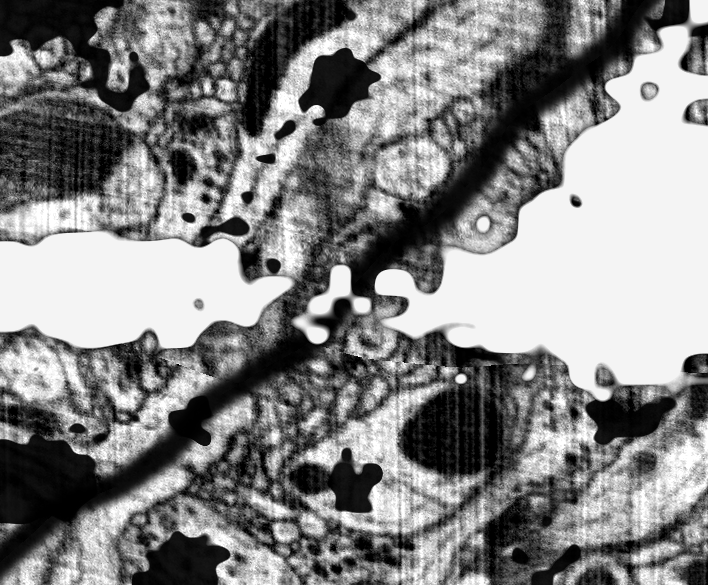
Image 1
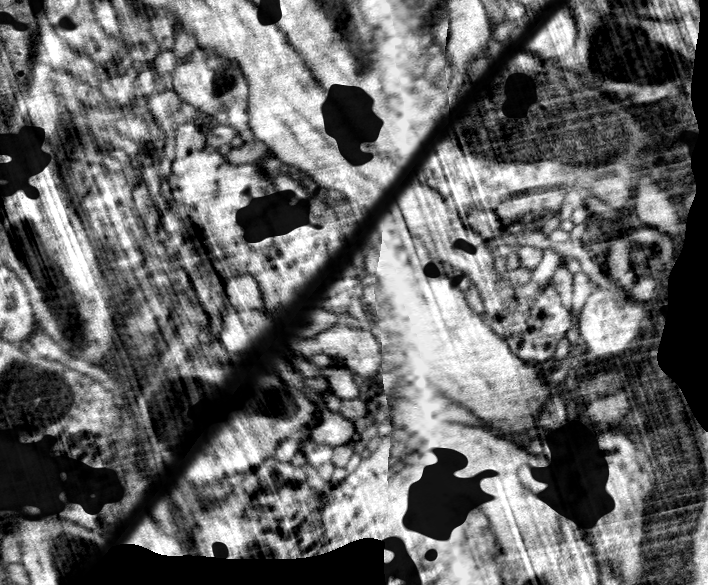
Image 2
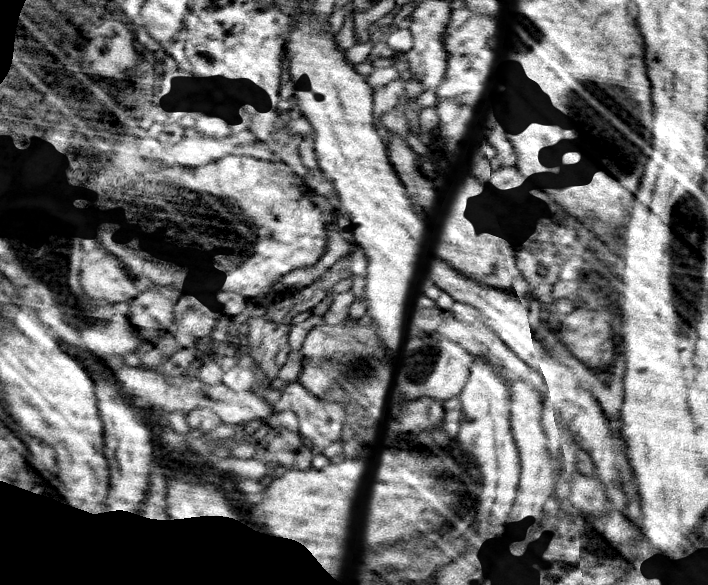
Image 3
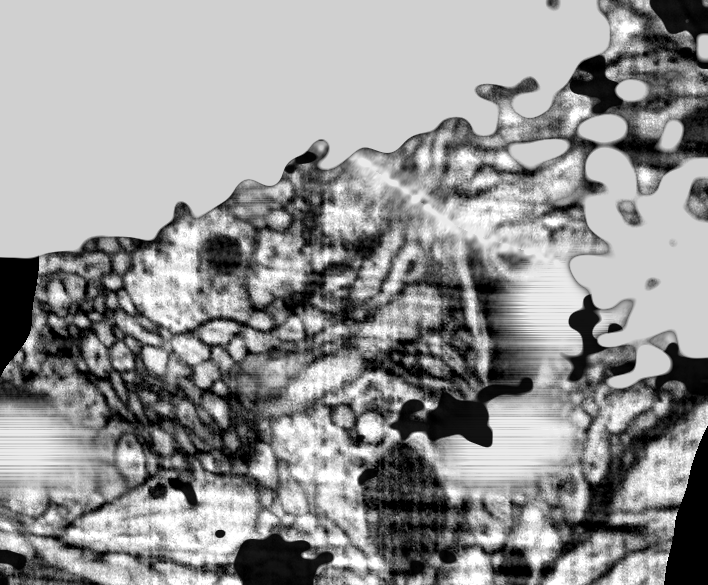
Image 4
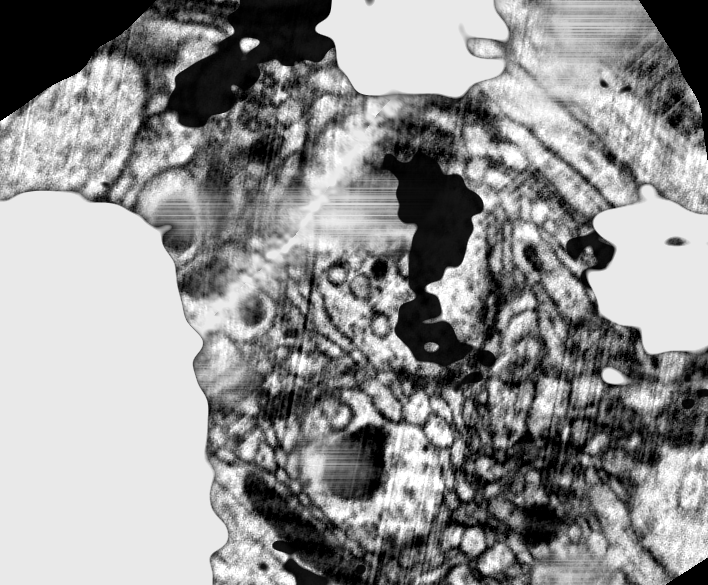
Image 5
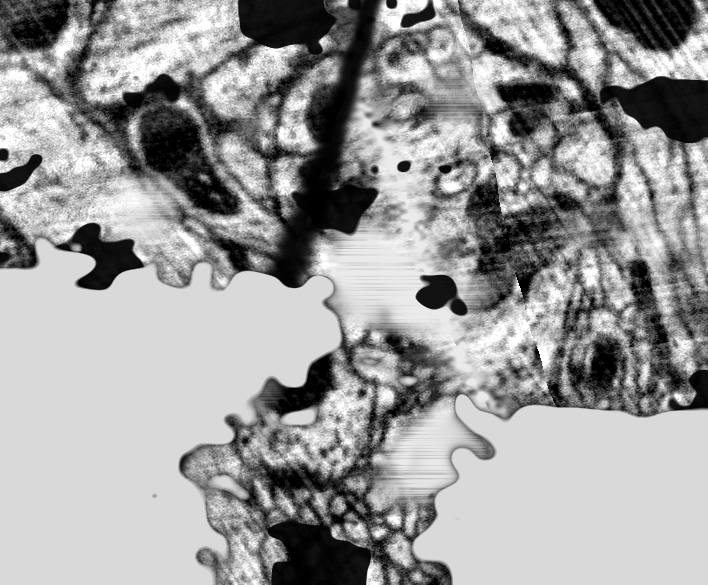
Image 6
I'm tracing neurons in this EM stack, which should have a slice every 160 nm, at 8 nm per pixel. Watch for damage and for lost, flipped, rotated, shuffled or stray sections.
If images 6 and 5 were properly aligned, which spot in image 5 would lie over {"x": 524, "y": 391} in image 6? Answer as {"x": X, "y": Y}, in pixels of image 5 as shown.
{"x": 518, "y": 345}

